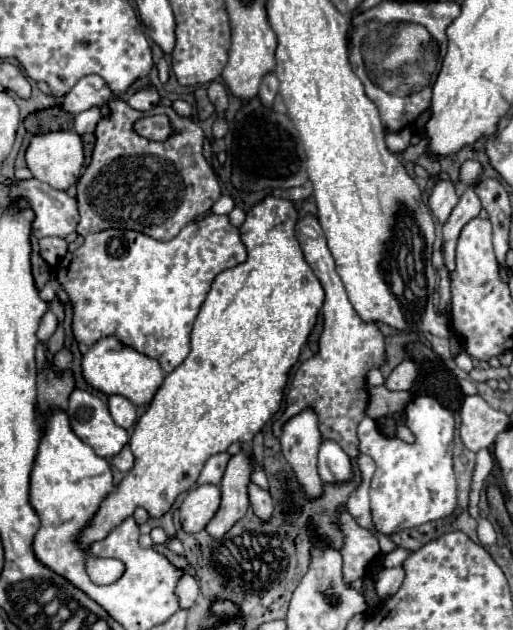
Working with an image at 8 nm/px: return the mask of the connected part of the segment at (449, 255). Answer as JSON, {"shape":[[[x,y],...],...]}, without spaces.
{"shape":[[[474,186],[466,188],[466,192],[460,196],[458,206],[452,210],[448,222],[442,226],[442,234],[444,234],[444,258],[446,258],[446,266],[452,272],[454,270],[454,248],[456,248],[456,240],[460,230],[464,228],[466,222],[470,222],[472,218],[478,216],[480,212],[480,200],[474,192]]]}

